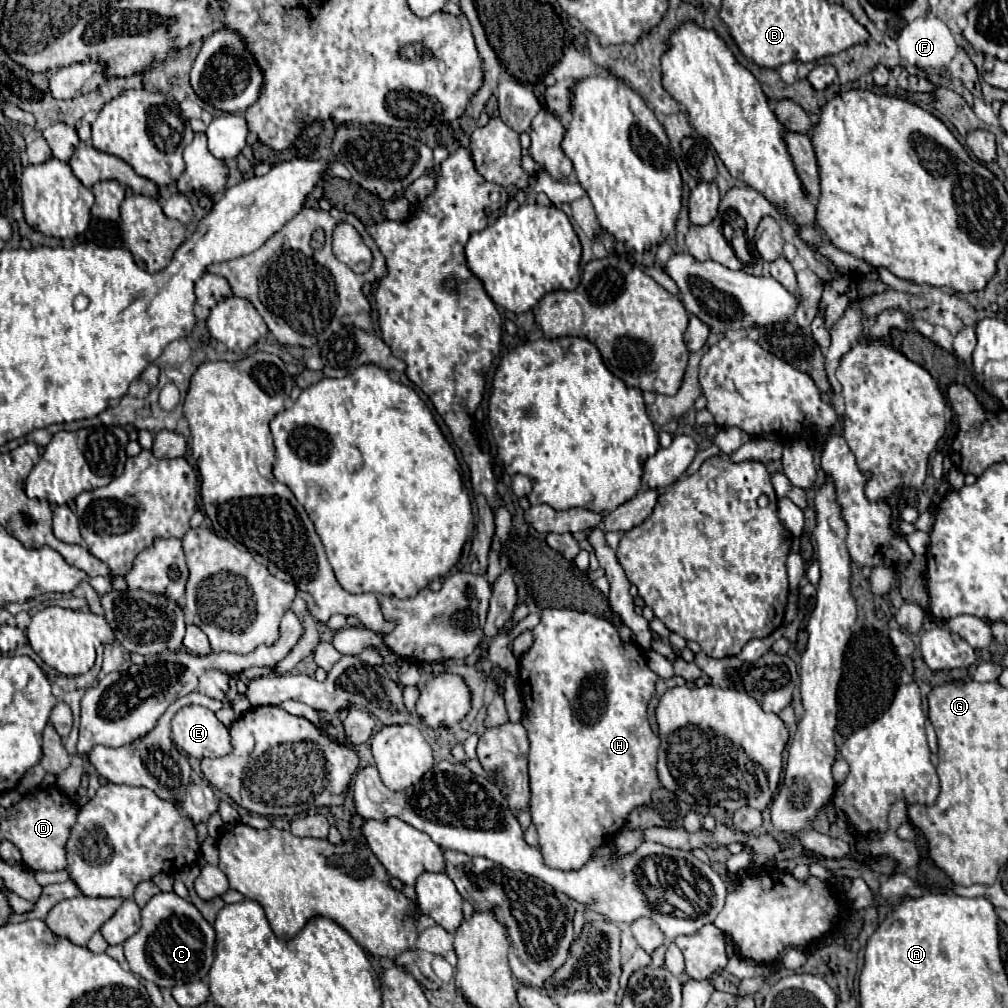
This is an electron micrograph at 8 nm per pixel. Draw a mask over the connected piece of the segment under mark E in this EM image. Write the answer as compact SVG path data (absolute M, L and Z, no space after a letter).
M185 706L171 720L171 738L189 756L213 758L229 752L229 732L217 716L203 706Z

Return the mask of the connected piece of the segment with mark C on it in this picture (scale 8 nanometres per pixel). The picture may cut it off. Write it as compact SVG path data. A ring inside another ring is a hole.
M161 892L141 908L141 916L141 930L123 944L125 958L135 974L145 980L153 980L161 988L173 988L181 982L203 978L209 972L213 962L215 930L189 900L179 898L175 892ZM129 952L143 954L129 956Z

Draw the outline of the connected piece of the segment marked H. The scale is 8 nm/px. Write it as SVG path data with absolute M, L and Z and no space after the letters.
M543 608L539 624L531 632L533 646L521 656L519 668L525 704L521 724L531 742L529 806L545 864L577 870L593 856L593 848L613 840L623 830L629 812L649 804L653 790L661 786L657 778L659 736L647 722L647 706L659 676L649 670L645 652L635 642L623 642L617 628L605 618L569 608Z

